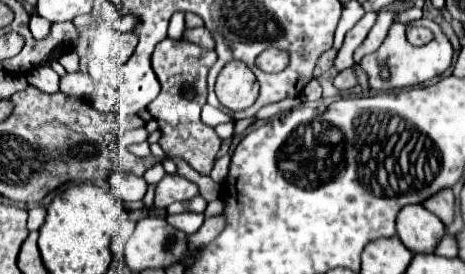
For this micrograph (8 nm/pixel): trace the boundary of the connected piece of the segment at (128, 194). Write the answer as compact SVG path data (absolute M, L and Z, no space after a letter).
M117 170L109 178L111 182L111 192L121 200L121 202L135 202L143 200L147 192L147 182L135 174L127 174L123 170Z

